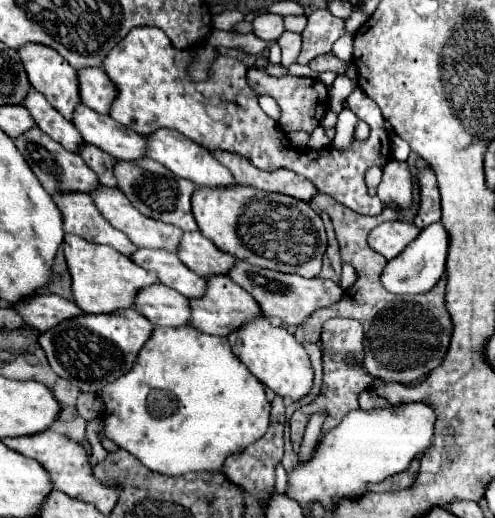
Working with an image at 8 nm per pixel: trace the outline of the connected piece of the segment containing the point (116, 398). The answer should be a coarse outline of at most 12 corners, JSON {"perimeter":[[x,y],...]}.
{"perimeter":[[154,327],[104,389],[104,431],[164,475],[264,437],[226,337]]}

